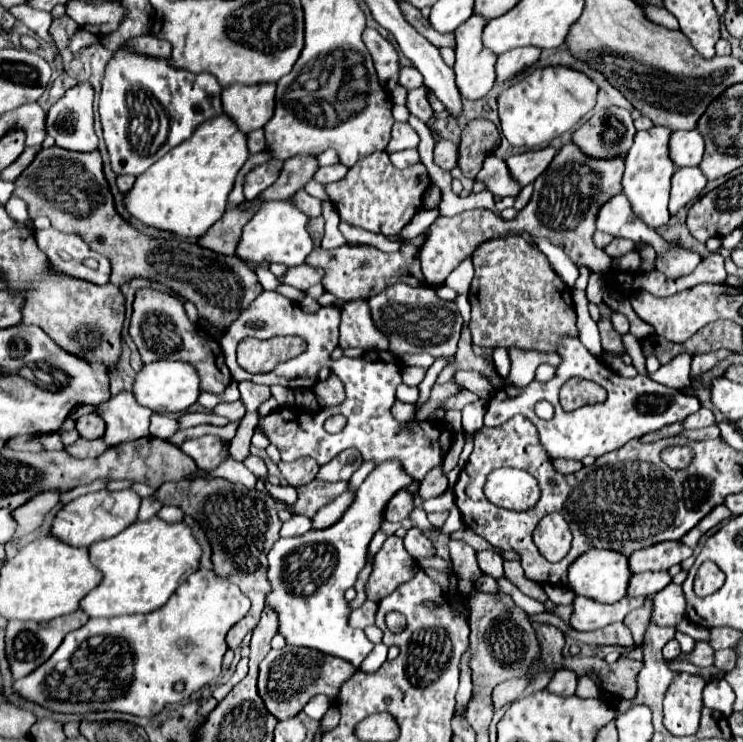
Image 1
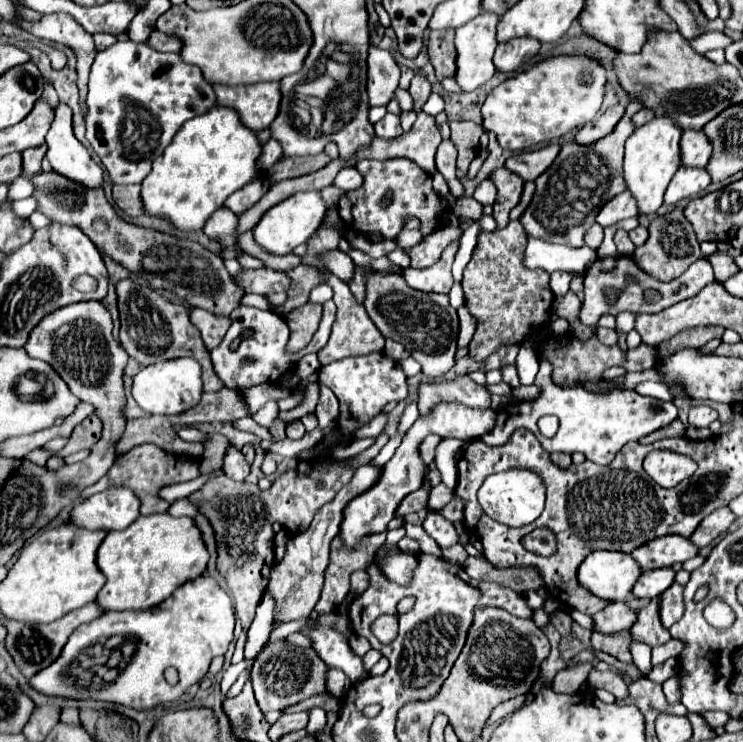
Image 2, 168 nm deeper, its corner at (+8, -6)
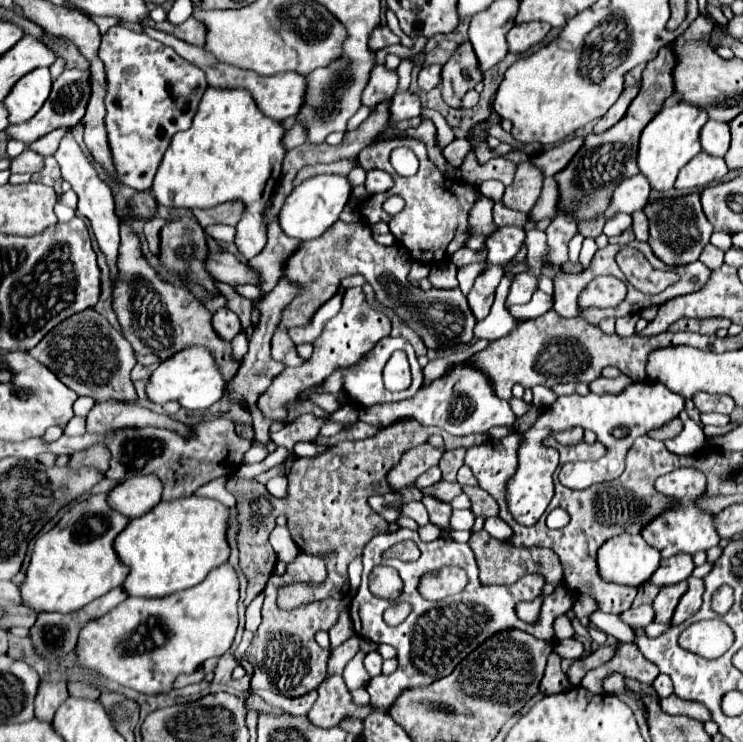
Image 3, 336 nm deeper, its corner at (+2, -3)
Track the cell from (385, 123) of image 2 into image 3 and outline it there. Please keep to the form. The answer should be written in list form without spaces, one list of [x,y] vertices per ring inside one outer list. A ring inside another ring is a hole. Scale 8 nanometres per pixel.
[[[398,91],[390,99],[390,123],[412,119],[420,115],[420,99],[410,91]]]

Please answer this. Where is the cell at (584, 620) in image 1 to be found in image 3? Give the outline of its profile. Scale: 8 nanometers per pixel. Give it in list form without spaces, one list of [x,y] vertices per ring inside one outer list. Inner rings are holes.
[[[640,605],[640,607],[630,607],[628,611],[620,613],[620,619],[630,625],[630,627],[646,627],[654,619],[654,609],[650,605]]]

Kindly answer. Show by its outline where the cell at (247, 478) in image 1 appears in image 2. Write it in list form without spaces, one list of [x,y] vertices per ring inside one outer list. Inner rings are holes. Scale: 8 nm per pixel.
[[[180,428],[180,430],[178,430],[178,436],[180,436],[182,440],[188,440],[188,442],[200,442],[200,444],[206,440],[204,432],[200,432],[200,430],[196,430],[196,428]]]

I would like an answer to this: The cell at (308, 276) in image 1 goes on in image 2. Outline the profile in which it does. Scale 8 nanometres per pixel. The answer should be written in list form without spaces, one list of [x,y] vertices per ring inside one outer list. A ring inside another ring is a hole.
[[[272,268],[242,270],[238,276],[232,276],[232,278],[244,292],[254,292],[254,294],[286,292],[290,288],[290,278],[286,278],[284,272],[278,272]]]

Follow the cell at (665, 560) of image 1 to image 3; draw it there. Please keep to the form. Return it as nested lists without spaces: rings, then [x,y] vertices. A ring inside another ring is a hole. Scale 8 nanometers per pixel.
[[[682,503],[678,509],[670,509],[662,513],[658,519],[654,519],[644,531],[642,531],[644,541],[648,541],[650,547],[656,547],[662,555],[662,559],[678,555],[678,553],[688,553],[694,555],[698,551],[706,551],[710,547],[716,547],[720,543],[720,535],[714,529],[712,515],[700,513],[694,503]]]

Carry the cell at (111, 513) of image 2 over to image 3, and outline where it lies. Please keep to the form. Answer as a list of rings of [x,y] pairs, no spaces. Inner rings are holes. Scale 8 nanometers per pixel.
[[[140,475],[122,481],[108,493],[108,505],[120,511],[128,519],[142,517],[154,505],[160,503],[162,483],[154,475]]]

